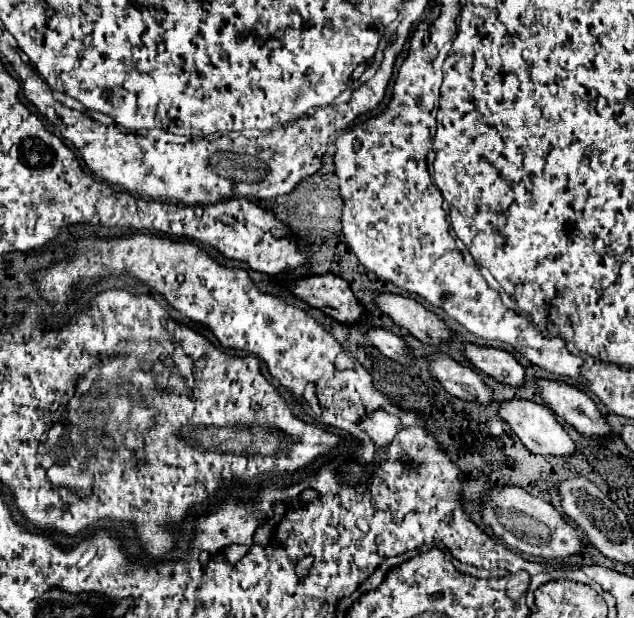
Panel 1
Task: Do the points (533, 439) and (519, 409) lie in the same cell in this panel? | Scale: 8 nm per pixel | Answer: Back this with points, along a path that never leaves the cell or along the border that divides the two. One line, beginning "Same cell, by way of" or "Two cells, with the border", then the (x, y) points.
Same cell, by way of (528, 424)

